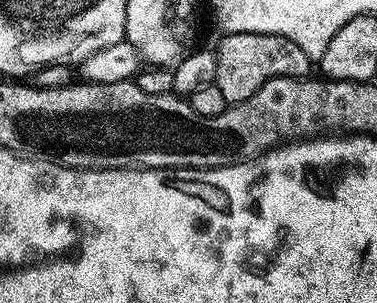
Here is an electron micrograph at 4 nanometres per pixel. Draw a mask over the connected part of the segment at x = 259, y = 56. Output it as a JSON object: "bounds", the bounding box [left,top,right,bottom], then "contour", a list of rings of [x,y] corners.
{"bounds":[215,33,311,105],"contour":[[[225,33],[222,36],[221,46],[216,46],[217,79],[215,84],[219,91],[223,91],[223,99],[230,105],[243,103],[243,99],[251,99],[263,83],[276,77],[310,76],[311,62],[309,56],[291,39],[283,35],[270,33]]]}

